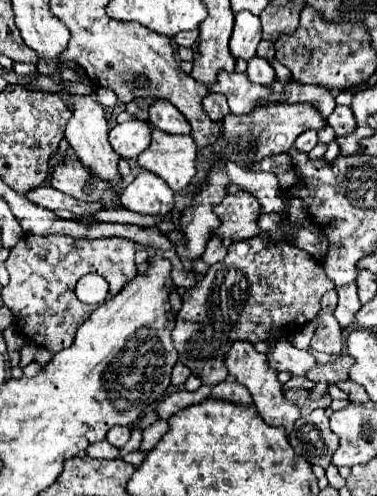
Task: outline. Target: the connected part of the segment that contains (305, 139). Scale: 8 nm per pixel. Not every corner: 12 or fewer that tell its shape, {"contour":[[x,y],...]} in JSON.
{"contour":[[315,130],[303,132],[295,144],[301,152],[311,152],[317,146]]}

